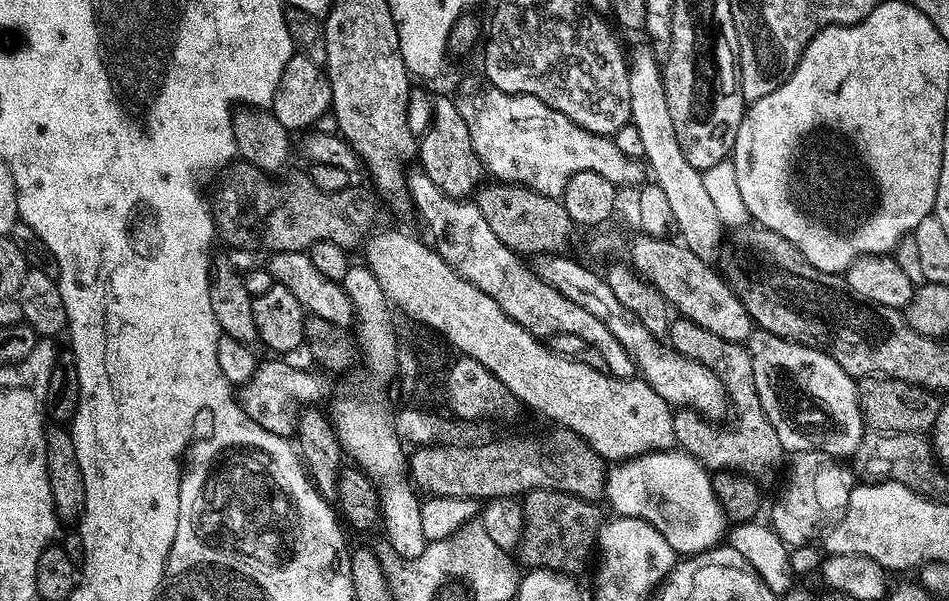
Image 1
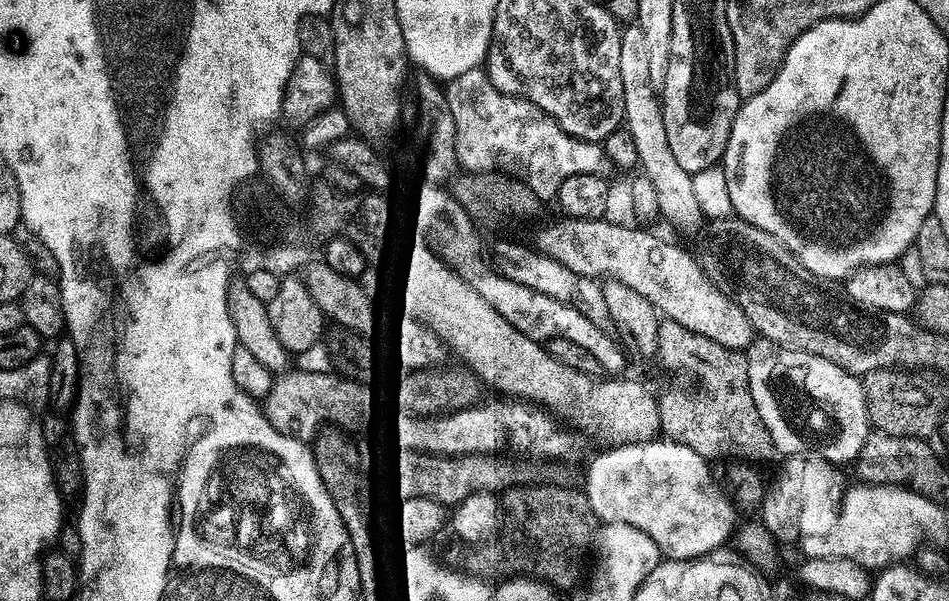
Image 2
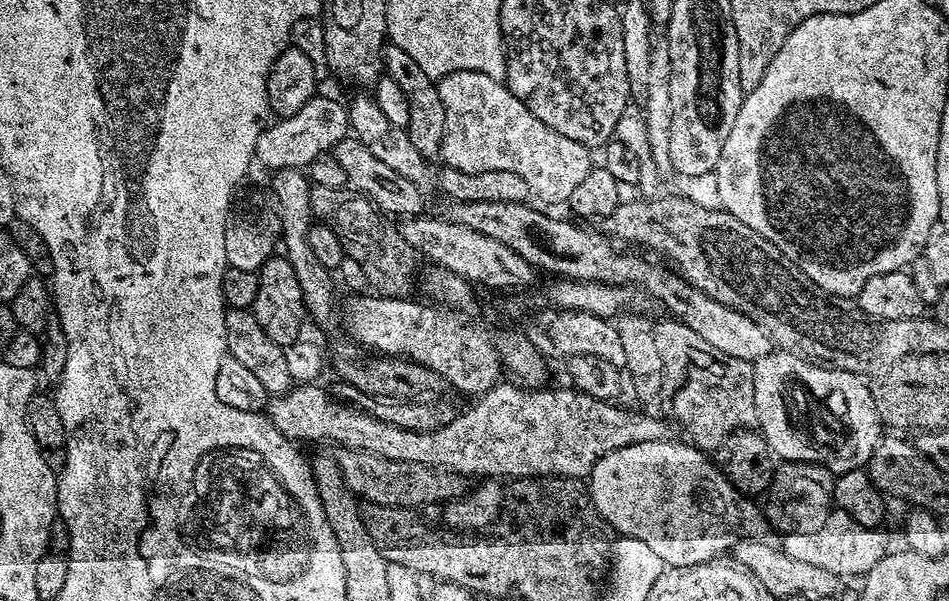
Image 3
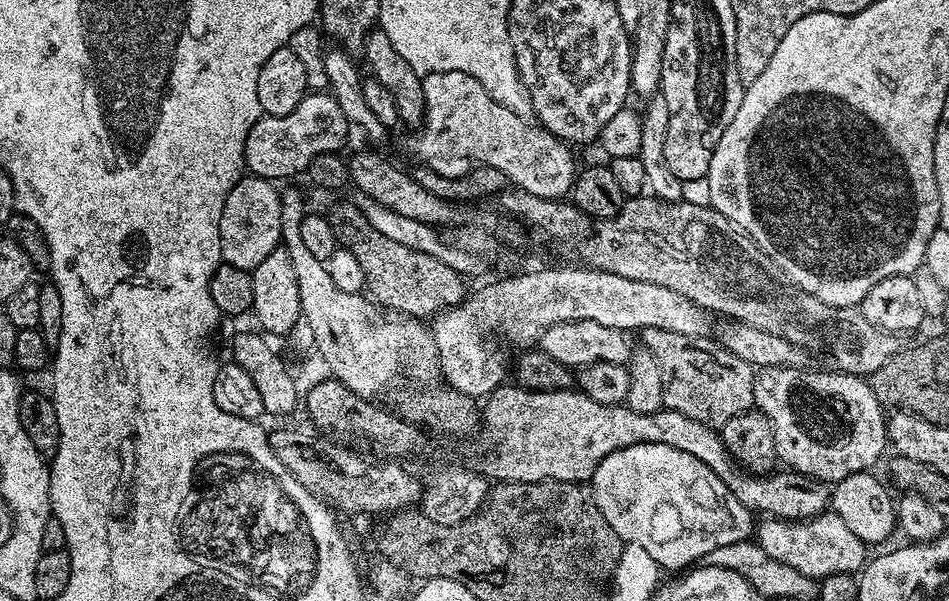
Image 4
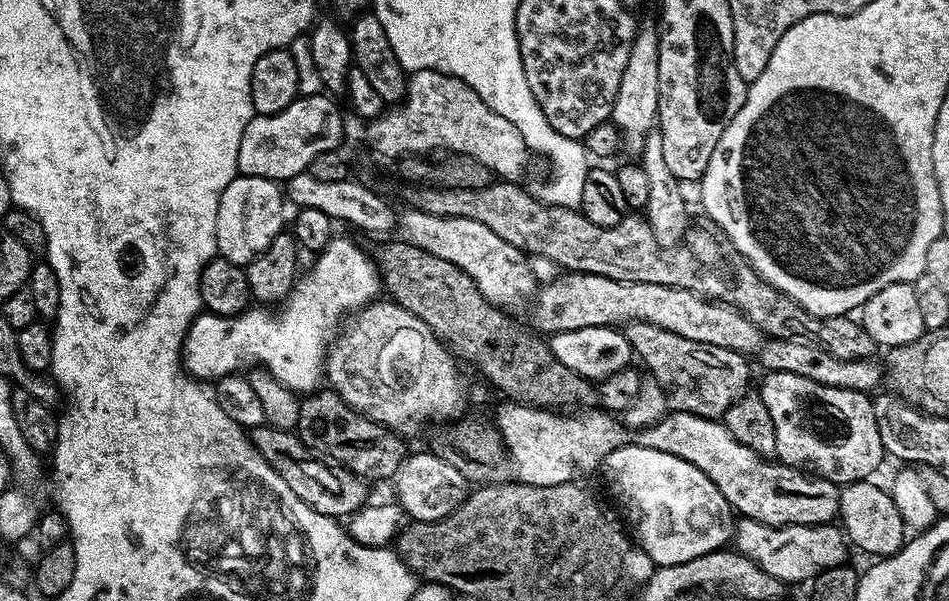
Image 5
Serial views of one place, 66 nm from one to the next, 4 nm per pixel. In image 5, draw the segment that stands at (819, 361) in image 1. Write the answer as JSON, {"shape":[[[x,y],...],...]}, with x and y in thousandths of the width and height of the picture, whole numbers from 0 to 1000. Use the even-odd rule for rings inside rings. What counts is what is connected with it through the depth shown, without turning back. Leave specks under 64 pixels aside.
{"shape":[[[809,619],[799,656],[807,671],[817,715],[817,760],[823,772],[835,777],[851,775],[852,784],[882,809],[918,797],[934,765],[925,705],[922,700],[920,664],[911,652],[894,649],[891,644],[868,642],[831,619]]]}

